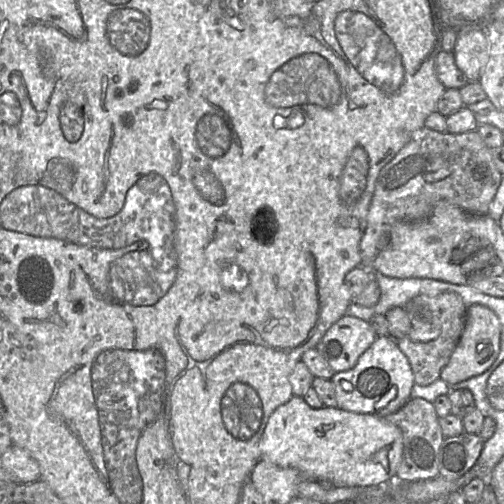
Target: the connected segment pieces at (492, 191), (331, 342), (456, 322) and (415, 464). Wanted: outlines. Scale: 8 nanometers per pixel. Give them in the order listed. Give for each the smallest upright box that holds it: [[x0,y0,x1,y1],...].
[[360,126,503,267],[315,314,376,373],[397,292,468,386],[383,398,444,482]]

